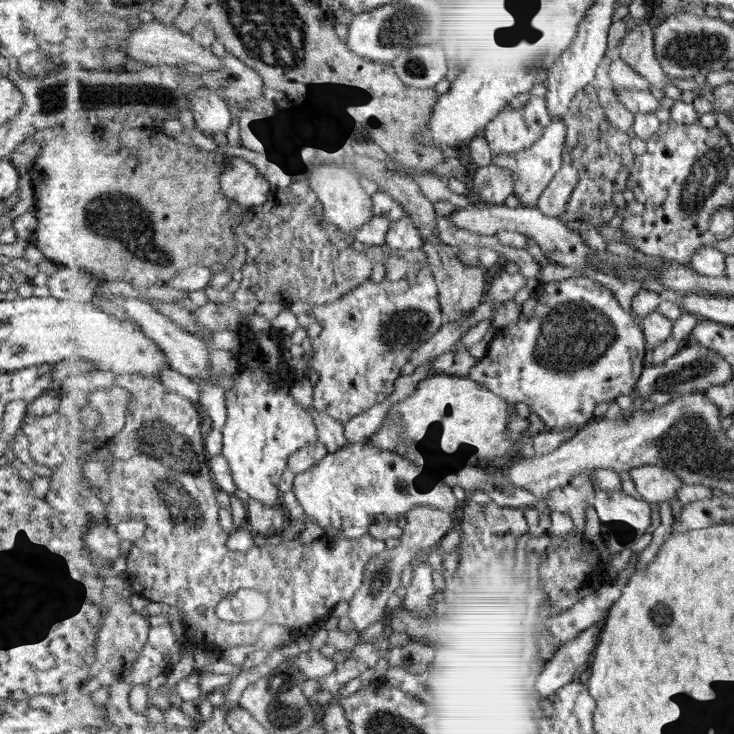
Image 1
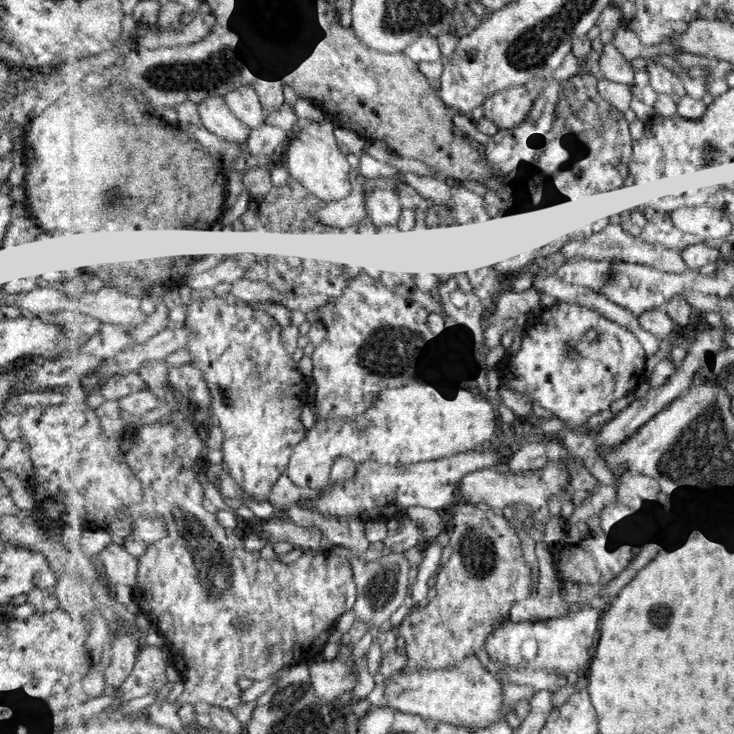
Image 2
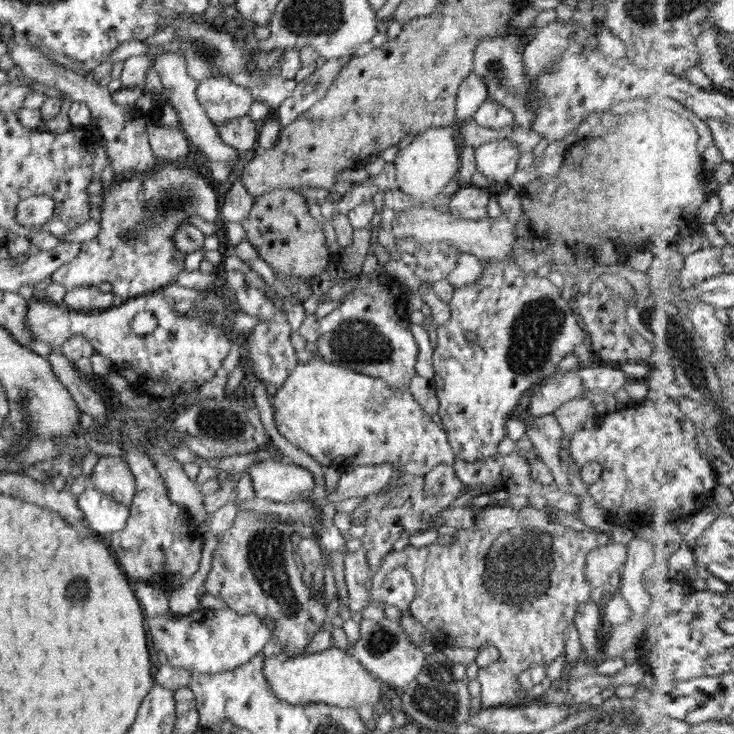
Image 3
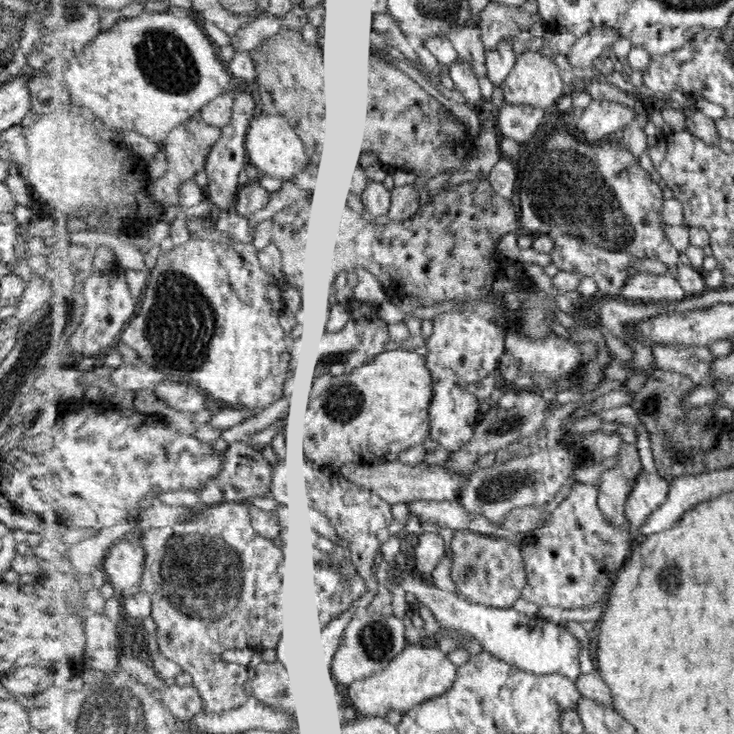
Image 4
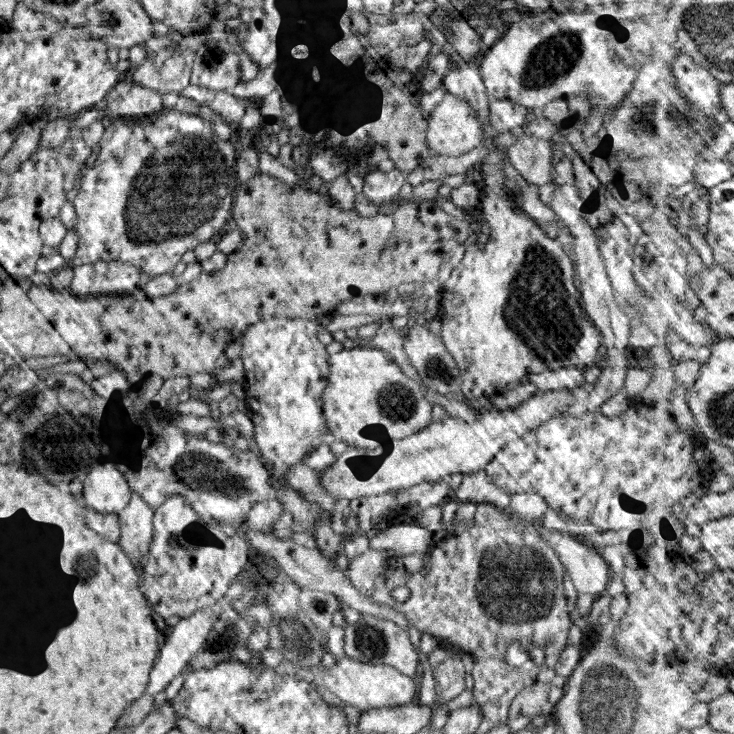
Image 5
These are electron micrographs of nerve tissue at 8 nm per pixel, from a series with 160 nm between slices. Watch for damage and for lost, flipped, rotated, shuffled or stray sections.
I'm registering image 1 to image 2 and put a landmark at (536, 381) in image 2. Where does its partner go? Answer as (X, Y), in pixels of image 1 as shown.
(534, 367)

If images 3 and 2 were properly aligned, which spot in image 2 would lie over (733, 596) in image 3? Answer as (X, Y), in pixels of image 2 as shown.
(2, 612)

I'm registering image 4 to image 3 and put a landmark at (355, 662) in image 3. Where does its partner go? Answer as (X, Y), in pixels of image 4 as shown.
(396, 662)

